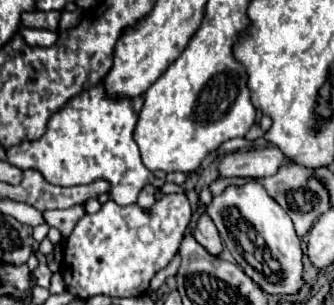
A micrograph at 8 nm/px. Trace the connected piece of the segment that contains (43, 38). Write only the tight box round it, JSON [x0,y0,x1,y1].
[20,27,58,47]

